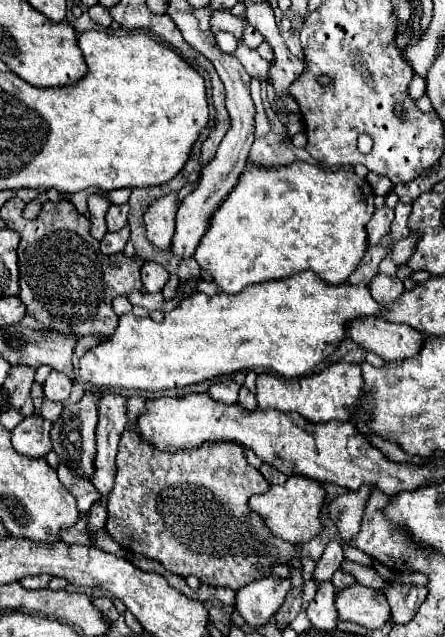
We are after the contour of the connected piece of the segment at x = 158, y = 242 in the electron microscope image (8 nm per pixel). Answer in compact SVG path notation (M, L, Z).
M168 193L152 201L144 213L144 223L148 229L148 239L158 249L170 249L174 235L174 215L178 209L176 193Z

